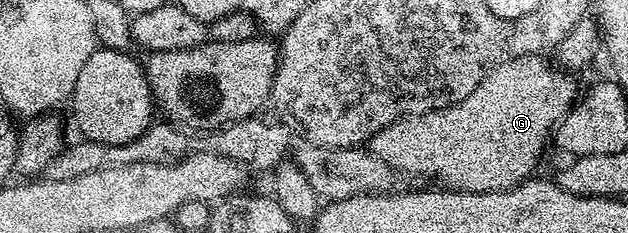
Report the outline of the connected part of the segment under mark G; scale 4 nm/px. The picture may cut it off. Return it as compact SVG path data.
M546 56L537 57L518 57L512 61L506 61L504 65L497 66L491 74L477 87L477 91L473 91L473 95L469 95L461 103L450 105L447 109L438 109L432 113L425 115L417 115L416 117L404 117L402 121L394 121L389 127L385 127L381 132L376 133L369 142L369 149L375 156L379 157L389 168L395 170L396 174L403 175L408 173L411 177L432 177L435 181L440 181L440 186L446 187L451 191L462 191L465 193L496 193L502 189L512 189L521 184L522 181L528 180L532 176L531 173L535 169L535 164L539 161L539 156L543 153L543 148L549 145L549 138L552 136L553 130L571 110L571 106L577 101L577 93L575 95L576 79L570 72L564 71L562 68L553 66L547 62Z

